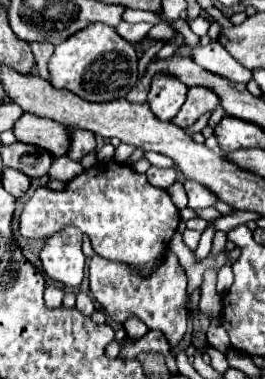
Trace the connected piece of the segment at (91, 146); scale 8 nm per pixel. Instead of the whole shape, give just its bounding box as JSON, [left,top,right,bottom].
[68,129,96,161]

